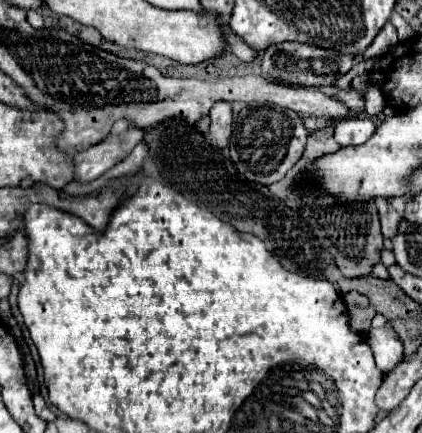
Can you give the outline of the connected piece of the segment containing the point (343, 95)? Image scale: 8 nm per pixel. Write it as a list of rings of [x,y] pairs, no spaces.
[[[354,89],[338,91],[334,97],[348,105],[350,115],[358,115],[358,113],[362,113],[362,111],[364,111],[364,97],[362,97],[362,93],[358,93],[358,91],[354,91]]]

